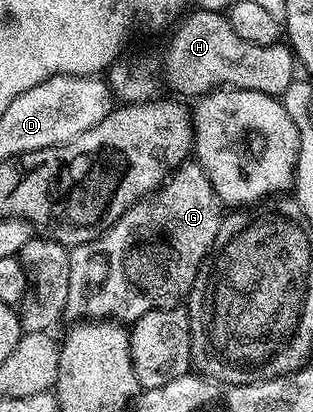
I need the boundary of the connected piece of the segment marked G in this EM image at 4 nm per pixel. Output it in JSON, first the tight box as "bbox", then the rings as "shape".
{"bbox":[62,162,222,325],"shape":[[[185,162],[179,169],[173,171],[167,182],[157,187],[151,195],[145,195],[143,199],[138,200],[130,209],[126,209],[126,213],[122,213],[122,217],[118,217],[118,221],[104,236],[69,250],[70,285],[66,289],[66,301],[64,302],[64,310],[62,312],[63,318],[65,320],[67,318],[72,319],[71,321],[115,321],[121,325],[131,325],[136,322],[138,317],[142,317],[151,311],[157,311],[159,307],[177,306],[191,291],[196,275],[200,271],[200,266],[204,263],[204,259],[214,245],[214,237],[218,237],[221,218],[222,204],[220,198],[216,196],[214,189],[210,185],[208,174],[206,174],[199,162]]]}

